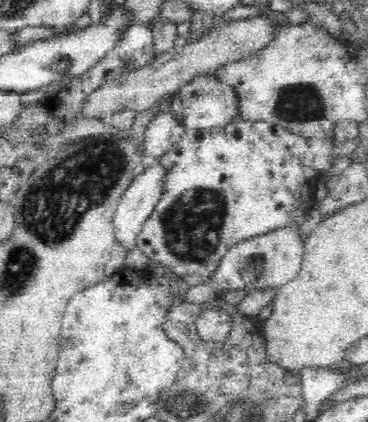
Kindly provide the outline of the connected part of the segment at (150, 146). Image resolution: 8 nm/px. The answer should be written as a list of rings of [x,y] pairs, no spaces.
[[[159,112],[144,131],[144,143],[141,152],[145,156],[158,160],[182,138],[186,129],[177,123],[177,118],[169,112]]]

